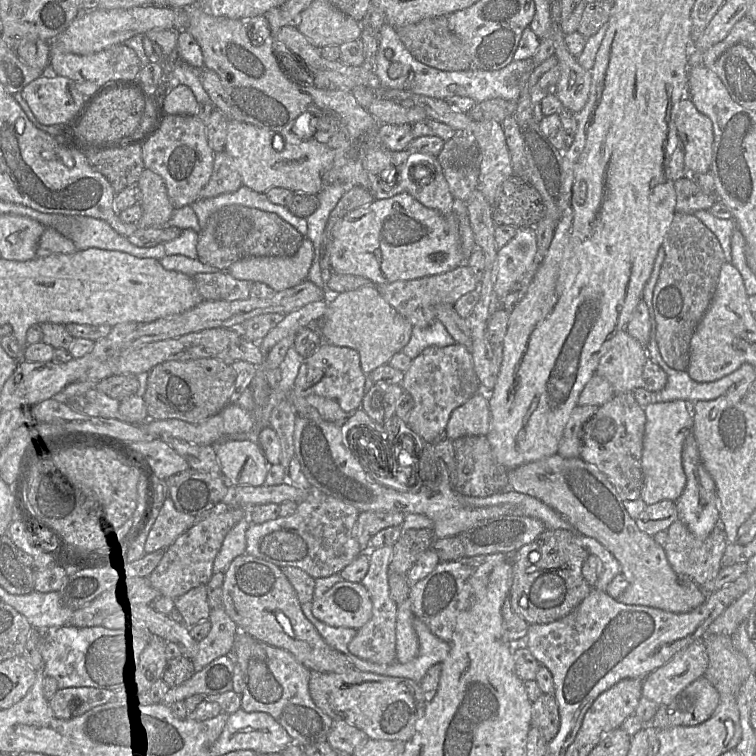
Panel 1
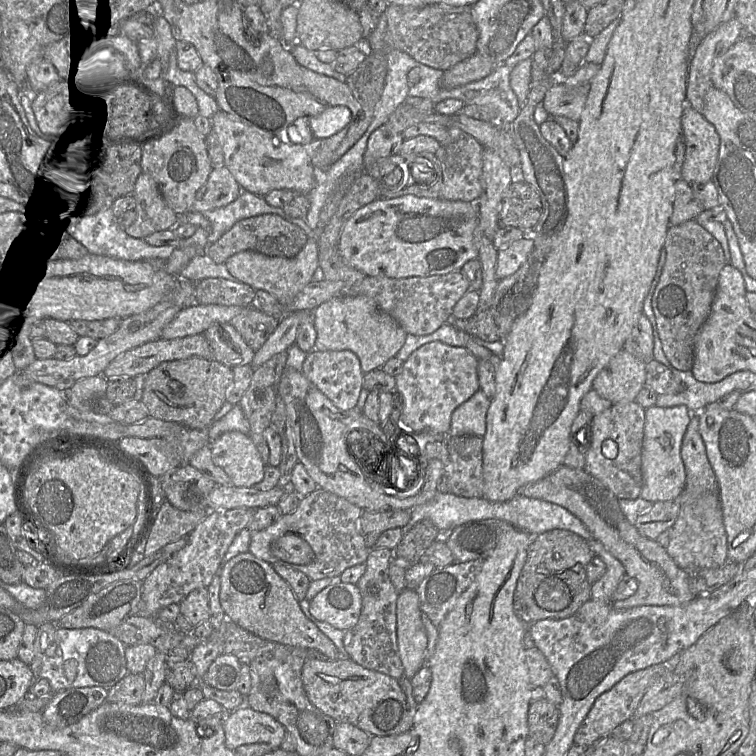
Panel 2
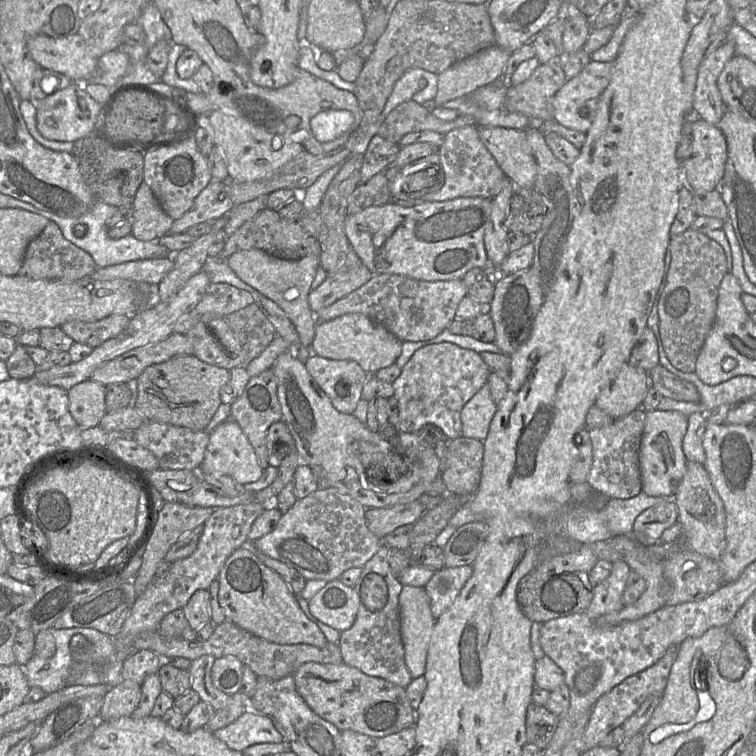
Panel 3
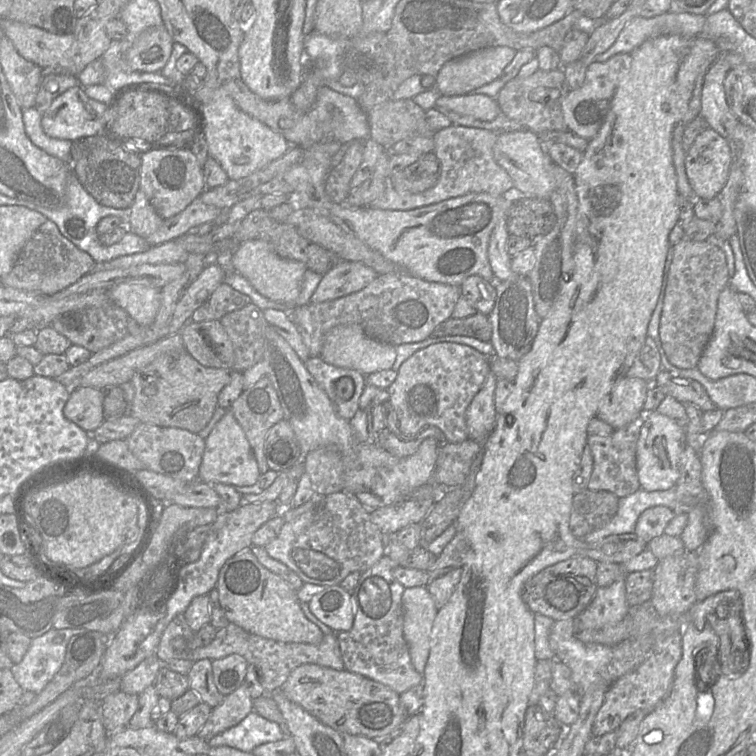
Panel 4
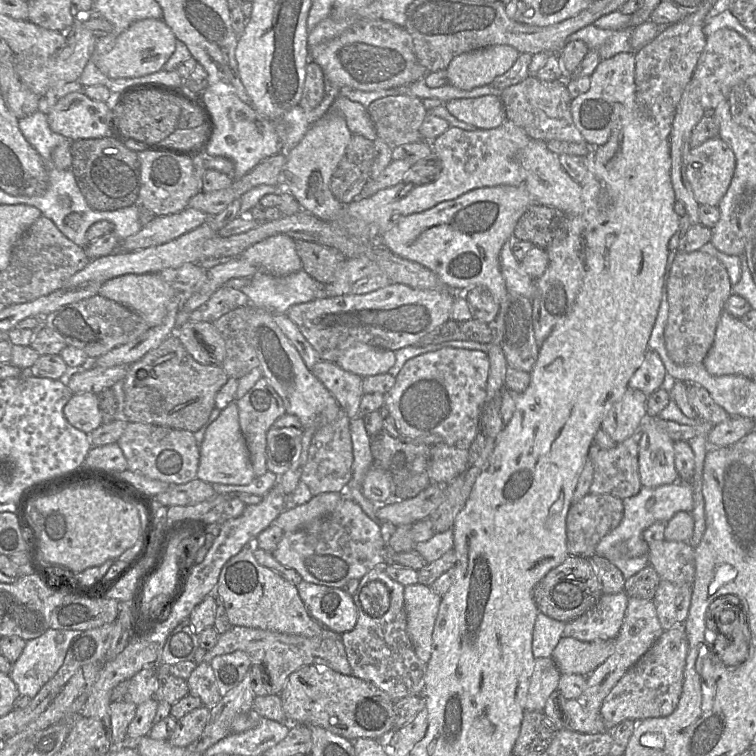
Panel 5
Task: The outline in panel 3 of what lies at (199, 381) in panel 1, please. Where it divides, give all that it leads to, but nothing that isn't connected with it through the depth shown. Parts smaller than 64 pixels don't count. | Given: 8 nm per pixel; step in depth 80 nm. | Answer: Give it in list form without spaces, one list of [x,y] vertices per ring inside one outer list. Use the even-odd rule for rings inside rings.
[[[195,355],[175,356],[147,367],[137,378],[138,397],[135,408],[145,421],[203,431],[222,403],[221,389],[230,378],[230,370],[203,362]]]

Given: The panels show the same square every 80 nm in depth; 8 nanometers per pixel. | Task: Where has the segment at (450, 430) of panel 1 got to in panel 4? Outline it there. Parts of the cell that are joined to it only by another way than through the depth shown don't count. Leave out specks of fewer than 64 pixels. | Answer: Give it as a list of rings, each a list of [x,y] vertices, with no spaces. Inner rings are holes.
[[[490,370],[484,385],[474,396],[466,410],[466,424],[469,439],[476,442],[486,441],[495,427],[497,410],[494,393],[498,378]]]

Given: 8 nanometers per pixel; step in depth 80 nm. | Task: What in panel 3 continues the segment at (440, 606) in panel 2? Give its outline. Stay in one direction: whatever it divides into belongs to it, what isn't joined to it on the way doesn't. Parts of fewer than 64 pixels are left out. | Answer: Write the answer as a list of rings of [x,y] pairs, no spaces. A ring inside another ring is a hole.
[[[472,565],[444,567],[434,573],[424,589],[430,598],[431,612],[435,619],[454,603],[472,574]]]

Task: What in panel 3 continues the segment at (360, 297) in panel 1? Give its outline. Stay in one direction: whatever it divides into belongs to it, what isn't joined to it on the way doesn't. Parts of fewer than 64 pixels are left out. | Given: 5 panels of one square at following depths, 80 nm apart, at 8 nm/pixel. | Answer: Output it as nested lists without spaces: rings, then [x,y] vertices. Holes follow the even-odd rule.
[[[359,313],[346,314],[330,321],[318,322],[310,347],[312,353],[332,360],[353,360],[369,375],[396,362],[402,342],[384,326]]]

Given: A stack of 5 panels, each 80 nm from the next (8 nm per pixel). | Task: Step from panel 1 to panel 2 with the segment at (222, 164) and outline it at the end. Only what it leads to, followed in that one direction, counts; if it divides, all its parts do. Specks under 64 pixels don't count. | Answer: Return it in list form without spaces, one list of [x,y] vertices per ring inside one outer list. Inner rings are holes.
[[[226,166],[213,167],[207,182],[197,191],[193,211],[204,213],[225,207],[243,190]]]

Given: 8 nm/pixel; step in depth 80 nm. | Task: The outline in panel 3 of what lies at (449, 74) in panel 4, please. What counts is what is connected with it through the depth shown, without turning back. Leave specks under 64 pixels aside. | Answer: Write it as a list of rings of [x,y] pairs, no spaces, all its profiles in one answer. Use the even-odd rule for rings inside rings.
[[[493,45],[455,63],[438,74],[437,95],[434,100],[426,102],[424,106],[431,111],[436,107],[440,107],[444,102],[468,95],[481,86],[496,82],[503,76],[504,67],[510,56],[511,53],[508,51]]]

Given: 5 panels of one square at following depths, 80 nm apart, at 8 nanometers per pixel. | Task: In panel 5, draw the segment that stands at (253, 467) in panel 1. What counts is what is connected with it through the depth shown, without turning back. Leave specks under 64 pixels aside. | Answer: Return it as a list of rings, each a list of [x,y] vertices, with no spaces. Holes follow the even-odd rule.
[[[236,402],[224,408],[219,417],[207,428],[200,446],[197,478],[209,484],[248,485],[254,478],[246,441],[240,429]]]

